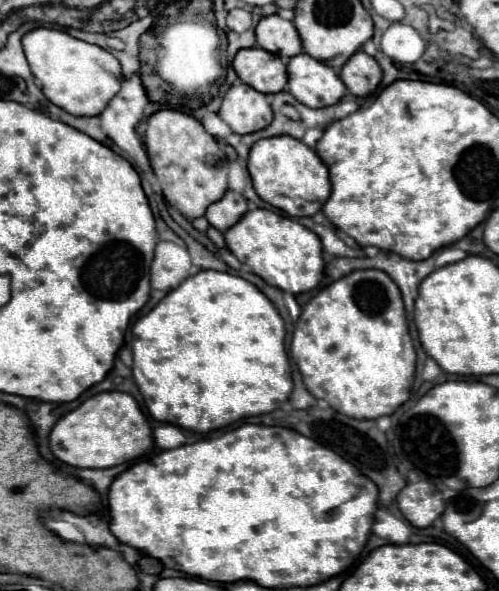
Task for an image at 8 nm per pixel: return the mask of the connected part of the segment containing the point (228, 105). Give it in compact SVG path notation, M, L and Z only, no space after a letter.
M237 83L227 91L219 109L219 117L231 127L233 133L239 135L261 131L273 121L273 113L265 95L245 83Z

